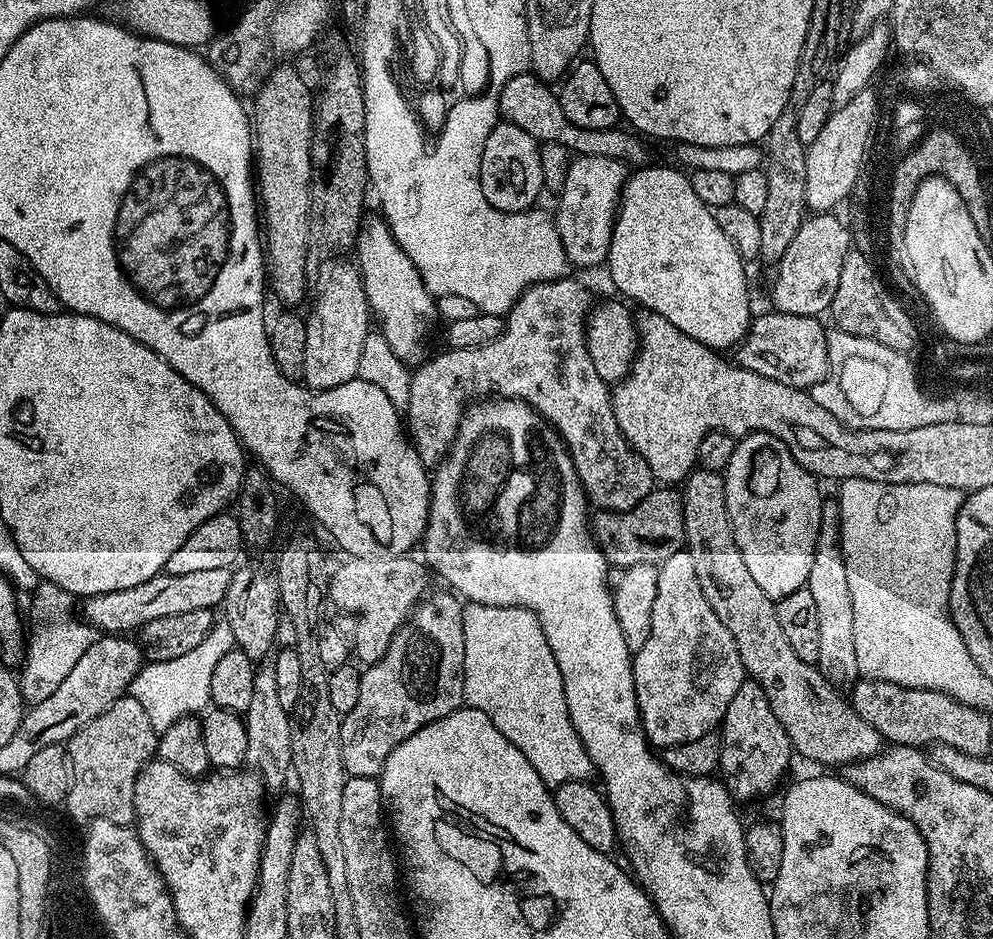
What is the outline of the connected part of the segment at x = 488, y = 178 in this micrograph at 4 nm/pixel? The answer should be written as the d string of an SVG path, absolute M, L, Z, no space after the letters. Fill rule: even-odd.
M501 122L486 138L480 163L480 192L486 194L490 206L503 212L527 212L545 191L540 161L540 144L526 130Z

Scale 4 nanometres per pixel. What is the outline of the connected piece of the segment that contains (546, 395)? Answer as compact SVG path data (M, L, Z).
M572 279L541 280L538 284L532 284L507 312L502 334L494 342L481 348L444 350L441 356L426 361L417 372L415 369L411 373L406 432L425 468L435 469L448 455L470 401L495 394L500 398L521 400L524 404L529 404L560 433L572 455L576 473L584 487L584 495L597 509L625 512L638 506L642 498L652 493L654 477L650 466L624 437L614 414L610 385L598 378L598 370L594 370L594 362L588 353L584 330L588 323L588 314L594 307L594 299L592 300L591 294L578 281Z

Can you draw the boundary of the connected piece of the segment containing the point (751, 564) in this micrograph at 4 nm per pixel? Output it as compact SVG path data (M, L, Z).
M751 432L749 436L743 437L734 450L734 458L730 458L730 466L724 469L722 475L726 490L726 510L730 510L734 538L754 582L758 582L758 586L762 586L762 590L766 590L768 597L774 601L805 587L810 578L810 565L814 562L814 550L825 501L825 497L820 496L821 485L817 477L796 461L786 442L765 432Z

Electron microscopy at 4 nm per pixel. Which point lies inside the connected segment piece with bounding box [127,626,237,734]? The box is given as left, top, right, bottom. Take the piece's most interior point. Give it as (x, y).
(180, 687)

